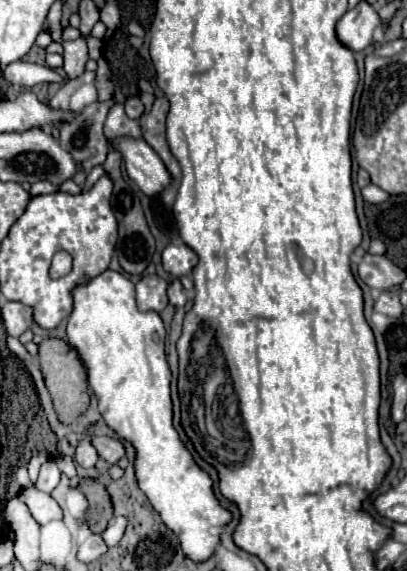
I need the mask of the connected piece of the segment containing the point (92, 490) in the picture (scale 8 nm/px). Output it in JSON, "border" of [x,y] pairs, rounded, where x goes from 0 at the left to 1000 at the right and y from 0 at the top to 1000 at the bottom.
{"border":[[[194,839],[189,853],[199,856],[199,863],[209,863],[209,870],[219,877],[219,891],[214,891],[214,905],[209,905],[219,926],[229,933],[253,933],[268,905],[278,902],[278,888],[273,888],[258,853],[229,839]]]}

